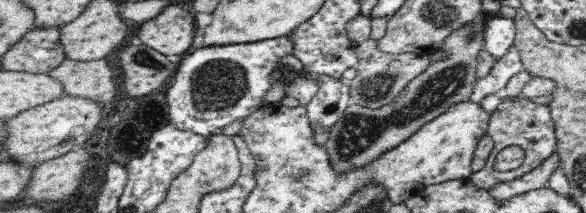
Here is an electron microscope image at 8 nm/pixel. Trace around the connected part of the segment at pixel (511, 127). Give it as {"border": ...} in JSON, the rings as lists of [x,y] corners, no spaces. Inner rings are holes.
{"border":[[[524,94],[516,96],[506,96],[504,100],[498,104],[493,112],[489,114],[488,135],[492,136],[495,142],[494,149],[492,150],[491,159],[487,166],[479,172],[473,174],[470,180],[478,188],[490,188],[494,183],[506,182],[518,176],[522,176],[530,170],[534,170],[542,160],[546,160],[548,155],[551,155],[557,149],[558,137],[556,137],[556,119],[552,117],[550,105],[540,104],[534,102],[532,98],[524,96]],[[515,146],[523,150],[524,160],[518,168],[512,170],[497,170],[498,156],[500,152],[506,151],[506,148]]]}

